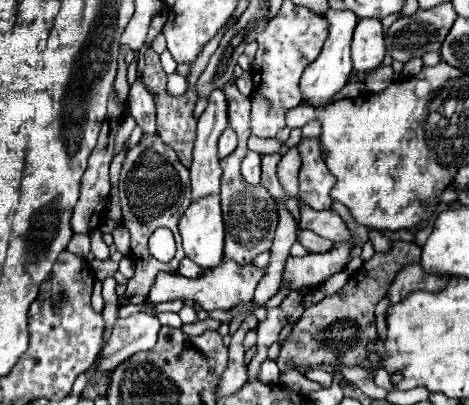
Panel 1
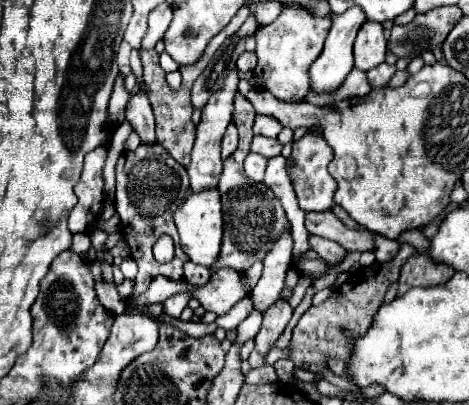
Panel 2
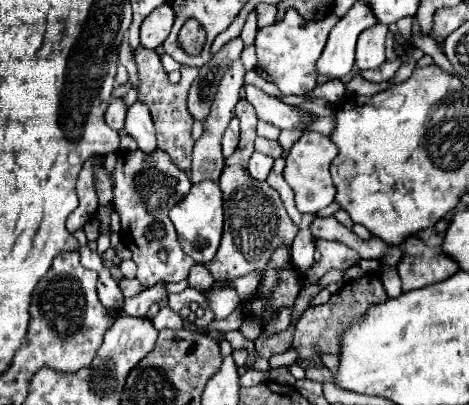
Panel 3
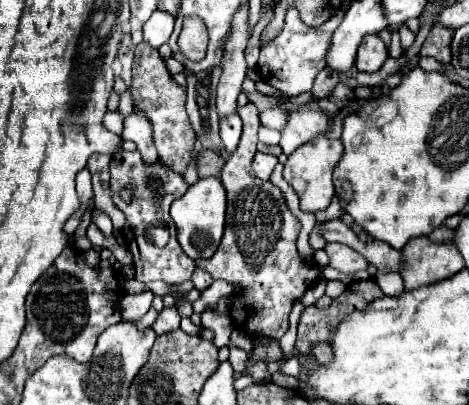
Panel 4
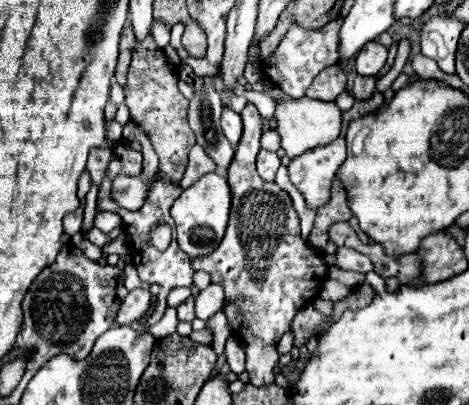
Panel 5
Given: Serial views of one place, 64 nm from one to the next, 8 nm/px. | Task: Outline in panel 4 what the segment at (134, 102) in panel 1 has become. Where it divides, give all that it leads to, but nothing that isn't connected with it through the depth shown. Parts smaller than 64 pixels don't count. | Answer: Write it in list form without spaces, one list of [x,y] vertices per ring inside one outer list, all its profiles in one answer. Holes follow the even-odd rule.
[[[132,110],[132,114],[126,116],[121,138],[136,142],[146,164],[153,164],[158,160],[158,152],[156,152],[156,146],[152,140],[152,126],[140,110]]]

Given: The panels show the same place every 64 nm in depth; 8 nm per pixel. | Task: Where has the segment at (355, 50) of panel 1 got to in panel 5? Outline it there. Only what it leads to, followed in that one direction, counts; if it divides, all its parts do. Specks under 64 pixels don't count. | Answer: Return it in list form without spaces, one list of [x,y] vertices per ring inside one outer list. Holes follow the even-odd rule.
[[[370,40],[364,44],[364,48],[356,56],[356,72],[362,76],[378,76],[382,66],[386,64],[388,50],[378,44],[376,40]]]

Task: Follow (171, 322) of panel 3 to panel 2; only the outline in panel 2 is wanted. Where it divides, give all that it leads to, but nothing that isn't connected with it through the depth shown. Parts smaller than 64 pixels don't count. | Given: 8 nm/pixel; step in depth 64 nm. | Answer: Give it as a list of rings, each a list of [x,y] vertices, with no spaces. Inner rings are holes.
[[[176,320],[176,326],[182,330],[182,332],[186,332],[186,334],[190,334],[190,336],[204,336],[204,334],[212,334],[214,330],[216,330],[216,322],[210,322],[210,324],[206,324],[206,322],[202,322],[202,320],[194,320],[194,322],[182,322],[182,320]]]

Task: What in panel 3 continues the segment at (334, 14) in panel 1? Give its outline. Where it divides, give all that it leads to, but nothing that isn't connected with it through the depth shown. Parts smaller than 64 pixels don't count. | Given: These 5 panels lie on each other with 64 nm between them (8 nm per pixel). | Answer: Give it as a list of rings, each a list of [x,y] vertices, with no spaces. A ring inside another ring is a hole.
[[[356,2],[332,28],[326,48],[316,64],[318,76],[326,76],[328,80],[342,80],[354,68],[354,46],[358,34],[364,28],[374,24],[372,12],[368,12],[366,4]]]

